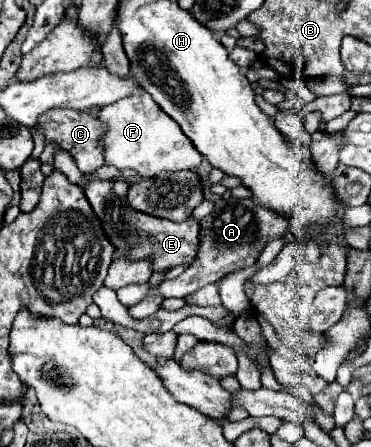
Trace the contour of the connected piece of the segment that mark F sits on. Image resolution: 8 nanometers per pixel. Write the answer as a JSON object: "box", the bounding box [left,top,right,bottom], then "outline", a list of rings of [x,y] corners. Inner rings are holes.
{"box":[99,95,203,179],"outline":[[[131,95],[119,99],[113,105],[107,105],[99,113],[101,121],[107,125],[105,135],[105,165],[115,165],[119,171],[133,169],[143,179],[155,177],[161,171],[183,171],[183,169],[197,169],[203,161],[201,153],[187,141],[185,133],[177,129],[177,123],[171,117],[161,113],[161,107],[147,95]]]}

